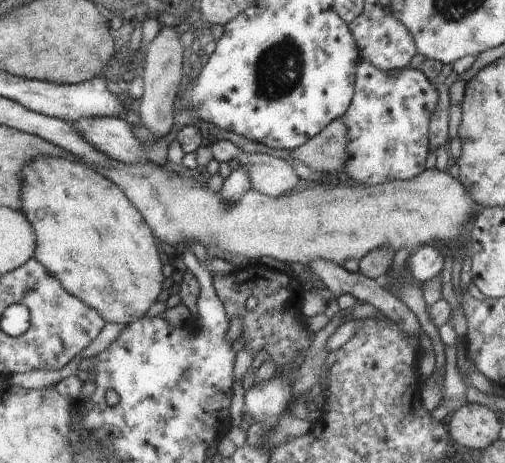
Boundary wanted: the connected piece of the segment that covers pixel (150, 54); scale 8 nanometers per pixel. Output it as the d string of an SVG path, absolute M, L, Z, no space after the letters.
M164 23L158 34L144 47L145 60L141 76L144 80L144 93L134 106L140 113L143 126L150 129L154 135L164 137L170 133L174 123L174 99L182 81L182 43L174 27Z

